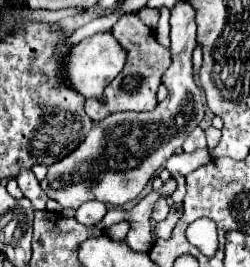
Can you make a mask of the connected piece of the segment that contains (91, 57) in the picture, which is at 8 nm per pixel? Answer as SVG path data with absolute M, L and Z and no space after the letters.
M100 32L100 34L94 34L94 36L82 40L80 44L76 44L70 50L68 68L66 68L68 78L66 80L84 98L100 98L102 90L122 72L124 64L126 64L126 52L122 50L120 42L110 32Z

